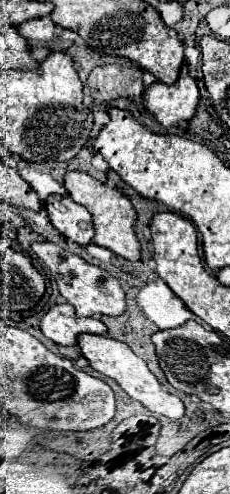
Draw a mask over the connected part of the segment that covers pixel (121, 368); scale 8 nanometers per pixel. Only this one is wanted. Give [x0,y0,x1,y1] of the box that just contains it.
[77,333,185,419]

